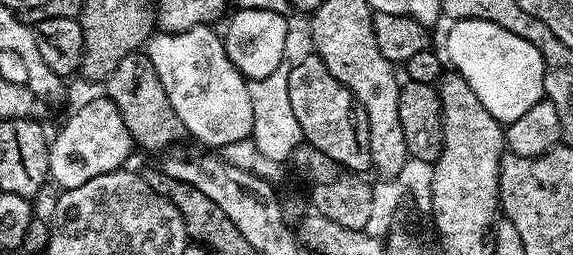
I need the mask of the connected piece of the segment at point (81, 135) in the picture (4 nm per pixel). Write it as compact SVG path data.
M101 99L90 100L83 108L76 109L59 130L58 137L49 141L49 179L59 189L84 186L84 182L92 182L92 178L100 174L114 172L127 163L125 160L129 158L130 151L135 151L134 137L130 135L128 126L124 126L120 110L116 110L113 100Z

